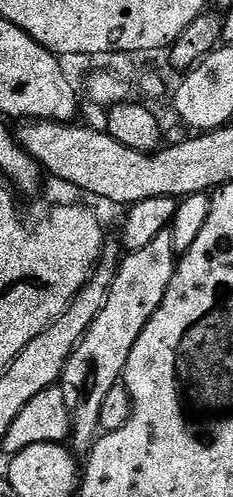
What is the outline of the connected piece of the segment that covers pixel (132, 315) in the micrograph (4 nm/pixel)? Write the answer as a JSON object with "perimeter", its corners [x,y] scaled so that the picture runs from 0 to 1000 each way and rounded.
{"perimeter":[[[717,465],[614,495],[614,503],[549,509],[506,529],[459,608],[442,624],[425,624],[425,640],[391,648],[373,672],[305,712],[253,767],[313,841],[305,901],[318,911],[378,913],[399,903],[425,877],[425,817],[442,817],[442,801],[459,801],[476,777],[532,759],[545,720],[562,720],[562,704],[579,688],[597,688],[614,656],[631,656],[665,624],[682,624],[717,592],[717,575],[760,543],[764,521],[764,509],[742,503],[742,469]]]}

